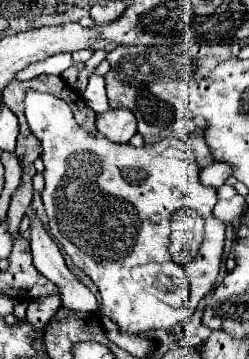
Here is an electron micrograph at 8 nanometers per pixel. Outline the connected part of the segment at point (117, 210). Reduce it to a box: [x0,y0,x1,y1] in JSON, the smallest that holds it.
[25,90,225,334]

